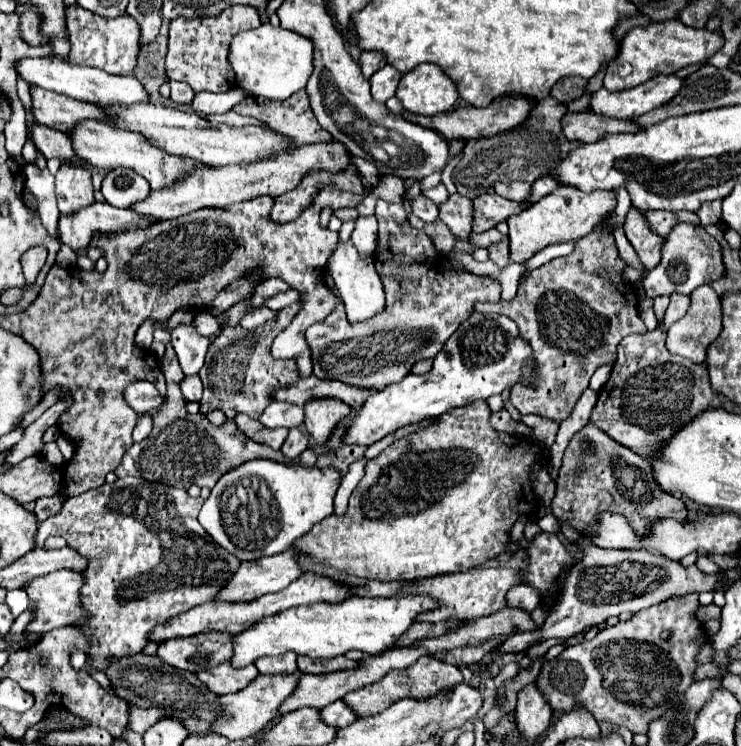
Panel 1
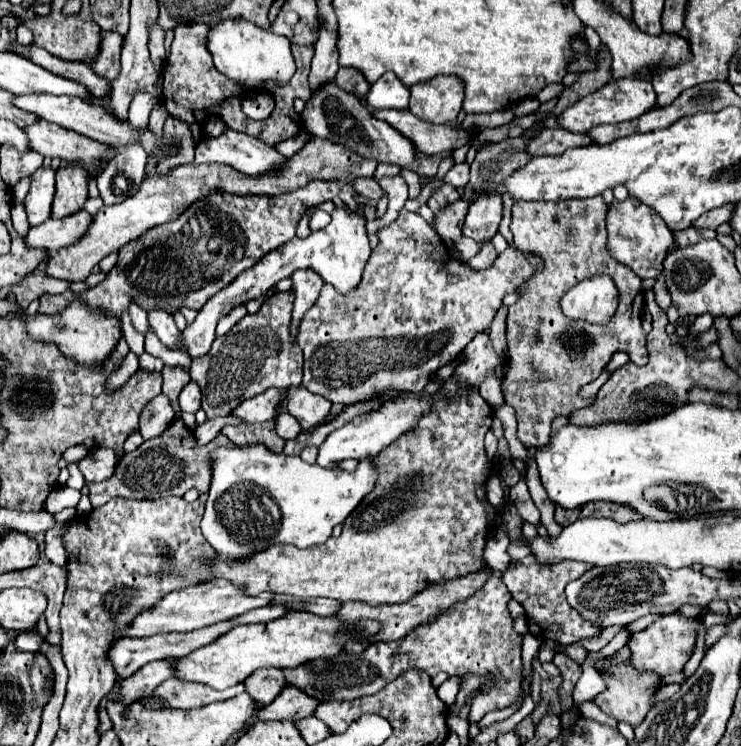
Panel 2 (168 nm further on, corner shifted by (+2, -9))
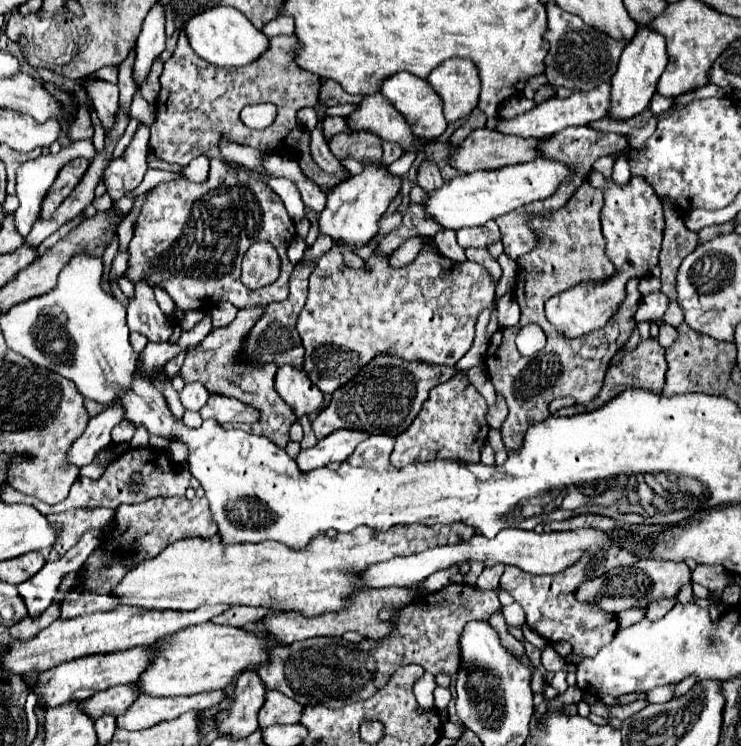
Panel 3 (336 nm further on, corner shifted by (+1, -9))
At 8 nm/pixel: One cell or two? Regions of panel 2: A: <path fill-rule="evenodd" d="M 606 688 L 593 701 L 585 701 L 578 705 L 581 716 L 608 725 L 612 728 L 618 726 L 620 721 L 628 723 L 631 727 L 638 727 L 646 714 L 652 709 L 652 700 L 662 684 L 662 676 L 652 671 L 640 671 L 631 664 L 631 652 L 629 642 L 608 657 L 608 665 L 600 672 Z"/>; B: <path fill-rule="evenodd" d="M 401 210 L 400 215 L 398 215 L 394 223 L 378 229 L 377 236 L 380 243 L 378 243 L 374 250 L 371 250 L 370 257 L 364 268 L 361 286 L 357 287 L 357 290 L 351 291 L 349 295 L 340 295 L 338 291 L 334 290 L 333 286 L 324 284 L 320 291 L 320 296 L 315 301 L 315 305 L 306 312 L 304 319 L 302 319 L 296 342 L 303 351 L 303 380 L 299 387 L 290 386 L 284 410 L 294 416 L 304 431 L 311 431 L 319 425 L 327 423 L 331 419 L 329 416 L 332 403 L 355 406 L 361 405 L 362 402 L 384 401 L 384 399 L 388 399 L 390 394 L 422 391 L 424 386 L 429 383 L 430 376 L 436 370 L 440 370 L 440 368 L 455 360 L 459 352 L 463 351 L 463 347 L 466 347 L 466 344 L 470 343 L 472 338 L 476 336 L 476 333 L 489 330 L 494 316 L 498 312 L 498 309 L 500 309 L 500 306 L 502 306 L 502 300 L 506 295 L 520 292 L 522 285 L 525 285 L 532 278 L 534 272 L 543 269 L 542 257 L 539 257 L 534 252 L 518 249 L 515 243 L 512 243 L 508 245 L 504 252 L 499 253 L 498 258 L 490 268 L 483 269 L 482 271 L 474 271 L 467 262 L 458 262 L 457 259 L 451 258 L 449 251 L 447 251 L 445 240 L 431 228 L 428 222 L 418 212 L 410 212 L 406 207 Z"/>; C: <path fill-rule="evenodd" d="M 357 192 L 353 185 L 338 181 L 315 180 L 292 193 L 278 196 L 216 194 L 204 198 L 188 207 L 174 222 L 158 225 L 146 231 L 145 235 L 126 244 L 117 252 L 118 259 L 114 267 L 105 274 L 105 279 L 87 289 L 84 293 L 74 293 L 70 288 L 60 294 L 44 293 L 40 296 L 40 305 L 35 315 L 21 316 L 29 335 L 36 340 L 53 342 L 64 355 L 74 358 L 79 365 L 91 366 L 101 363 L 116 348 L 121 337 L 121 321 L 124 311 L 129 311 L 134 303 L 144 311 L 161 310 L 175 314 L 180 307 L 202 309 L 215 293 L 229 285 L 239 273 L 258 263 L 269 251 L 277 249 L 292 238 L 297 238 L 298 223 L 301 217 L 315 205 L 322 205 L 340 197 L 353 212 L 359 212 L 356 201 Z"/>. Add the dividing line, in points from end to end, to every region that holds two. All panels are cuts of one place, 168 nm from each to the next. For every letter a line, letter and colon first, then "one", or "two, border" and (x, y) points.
A: two, border (593, 701), (605, 712), (618, 722)
B: two, border (300, 386), (320, 394), (331, 403)
C: two, border (38, 312), (57, 313), (70, 302), (81, 299), (89, 307), (118, 319)

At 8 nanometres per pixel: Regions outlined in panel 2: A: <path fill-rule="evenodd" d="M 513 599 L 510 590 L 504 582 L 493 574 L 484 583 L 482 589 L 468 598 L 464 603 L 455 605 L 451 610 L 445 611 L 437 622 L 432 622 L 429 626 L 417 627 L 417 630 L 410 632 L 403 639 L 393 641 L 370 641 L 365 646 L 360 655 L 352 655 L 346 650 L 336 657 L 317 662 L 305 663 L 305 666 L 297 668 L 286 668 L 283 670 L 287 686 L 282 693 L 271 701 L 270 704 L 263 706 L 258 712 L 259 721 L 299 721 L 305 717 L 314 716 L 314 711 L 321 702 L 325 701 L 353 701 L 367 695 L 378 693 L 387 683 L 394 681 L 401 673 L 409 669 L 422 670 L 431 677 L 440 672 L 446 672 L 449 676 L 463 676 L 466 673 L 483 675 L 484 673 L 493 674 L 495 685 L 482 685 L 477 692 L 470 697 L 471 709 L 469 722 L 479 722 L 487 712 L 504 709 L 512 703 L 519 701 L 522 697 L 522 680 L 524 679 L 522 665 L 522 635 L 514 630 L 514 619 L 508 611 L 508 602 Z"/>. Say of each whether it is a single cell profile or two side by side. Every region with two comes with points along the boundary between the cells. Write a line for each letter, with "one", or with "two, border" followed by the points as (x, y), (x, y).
A: two, border (287, 686), (298, 686), (321, 701)

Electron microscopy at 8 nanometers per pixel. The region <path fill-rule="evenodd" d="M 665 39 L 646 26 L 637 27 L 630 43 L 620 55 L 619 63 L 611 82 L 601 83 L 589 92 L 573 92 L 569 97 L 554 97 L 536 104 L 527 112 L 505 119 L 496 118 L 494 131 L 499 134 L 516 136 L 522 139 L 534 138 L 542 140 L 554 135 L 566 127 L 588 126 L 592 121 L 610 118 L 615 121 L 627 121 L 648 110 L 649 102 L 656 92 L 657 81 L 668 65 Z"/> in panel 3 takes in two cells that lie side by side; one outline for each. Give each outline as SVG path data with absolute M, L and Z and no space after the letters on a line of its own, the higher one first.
M646 26L637 27L633 39L623 49L617 70L611 78L611 104L607 118L623 122L648 110L649 102L656 92L657 81L665 71L665 66L668 65L667 60L664 37L655 31L649 30Z
M607 82L601 83L589 92L573 92L564 99L559 99L559 97L547 99L547 101L533 106L531 110L521 113L521 115L509 119L496 118L494 131L522 139L542 140L542 138L554 135L557 131L566 129L566 127L588 126L592 121L607 118L611 104L610 90L610 82Z

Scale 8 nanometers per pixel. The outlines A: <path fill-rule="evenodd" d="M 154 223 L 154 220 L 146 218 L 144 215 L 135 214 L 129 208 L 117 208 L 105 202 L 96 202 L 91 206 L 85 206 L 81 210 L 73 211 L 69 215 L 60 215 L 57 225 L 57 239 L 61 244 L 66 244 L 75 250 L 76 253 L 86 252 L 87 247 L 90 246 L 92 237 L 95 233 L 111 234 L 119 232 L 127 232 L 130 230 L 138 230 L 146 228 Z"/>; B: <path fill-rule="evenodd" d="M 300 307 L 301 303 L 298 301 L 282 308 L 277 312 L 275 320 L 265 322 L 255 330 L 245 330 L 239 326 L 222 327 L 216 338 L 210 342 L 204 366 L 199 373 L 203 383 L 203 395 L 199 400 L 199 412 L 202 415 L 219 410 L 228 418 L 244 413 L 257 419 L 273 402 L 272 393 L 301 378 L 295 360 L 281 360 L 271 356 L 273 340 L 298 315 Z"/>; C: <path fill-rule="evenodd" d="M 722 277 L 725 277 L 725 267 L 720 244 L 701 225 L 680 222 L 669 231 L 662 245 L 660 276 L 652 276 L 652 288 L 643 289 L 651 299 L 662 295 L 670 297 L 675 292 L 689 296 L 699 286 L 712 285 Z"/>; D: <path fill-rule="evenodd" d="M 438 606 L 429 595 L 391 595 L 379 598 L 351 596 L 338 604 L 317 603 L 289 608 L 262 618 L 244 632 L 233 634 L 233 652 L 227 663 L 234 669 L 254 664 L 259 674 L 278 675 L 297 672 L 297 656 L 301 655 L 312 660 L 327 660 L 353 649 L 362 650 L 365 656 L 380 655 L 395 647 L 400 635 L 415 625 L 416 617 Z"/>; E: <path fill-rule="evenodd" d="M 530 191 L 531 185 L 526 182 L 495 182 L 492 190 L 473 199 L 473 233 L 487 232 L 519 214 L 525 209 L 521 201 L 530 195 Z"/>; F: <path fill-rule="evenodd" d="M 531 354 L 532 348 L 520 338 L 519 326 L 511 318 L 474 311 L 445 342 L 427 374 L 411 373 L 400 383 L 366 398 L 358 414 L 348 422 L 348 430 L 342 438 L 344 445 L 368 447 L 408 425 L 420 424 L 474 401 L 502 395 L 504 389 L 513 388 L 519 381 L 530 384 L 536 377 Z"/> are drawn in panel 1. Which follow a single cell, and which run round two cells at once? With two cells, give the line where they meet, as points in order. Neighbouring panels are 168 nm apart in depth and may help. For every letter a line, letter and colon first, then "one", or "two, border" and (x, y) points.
A: one
B: one
C: one
D: two, border (297, 655), (293, 651), (288, 651), (278, 655), (261, 656), (252, 663)
E: two, border (492, 190), (507, 200), (520, 203)
F: one

